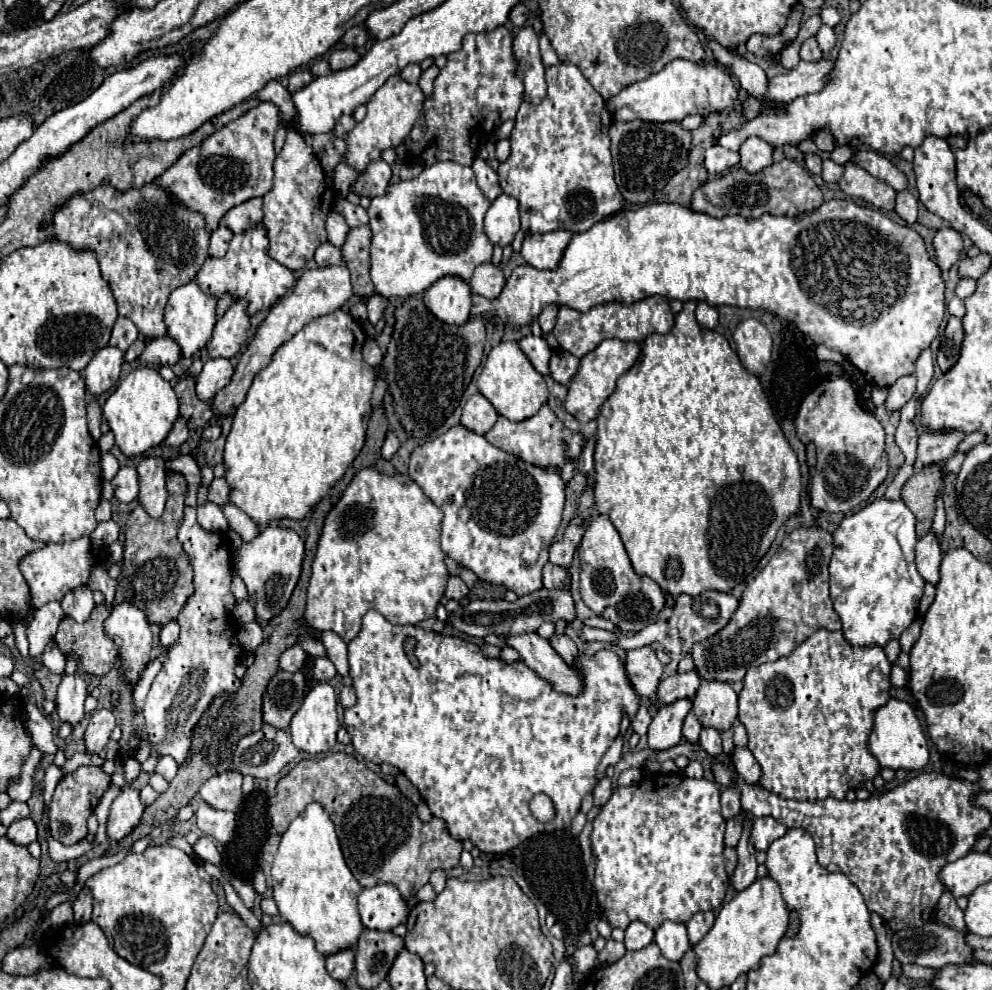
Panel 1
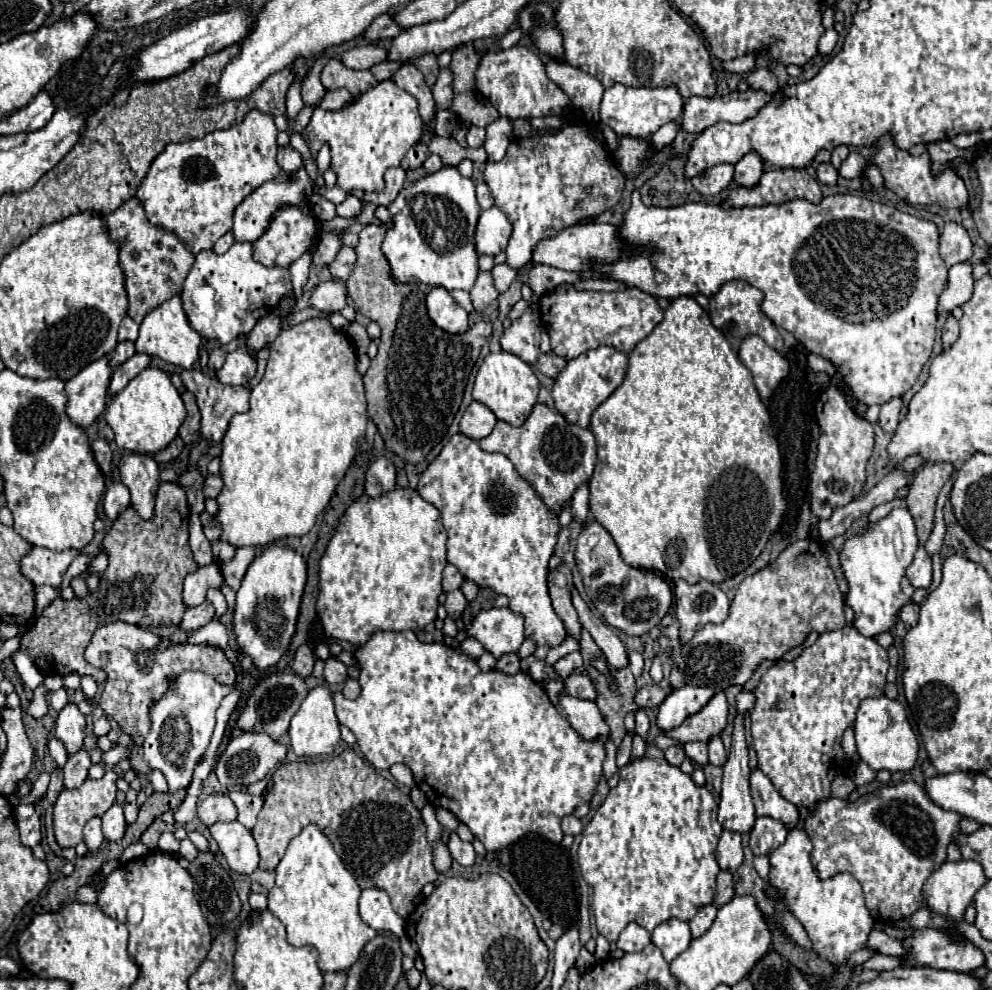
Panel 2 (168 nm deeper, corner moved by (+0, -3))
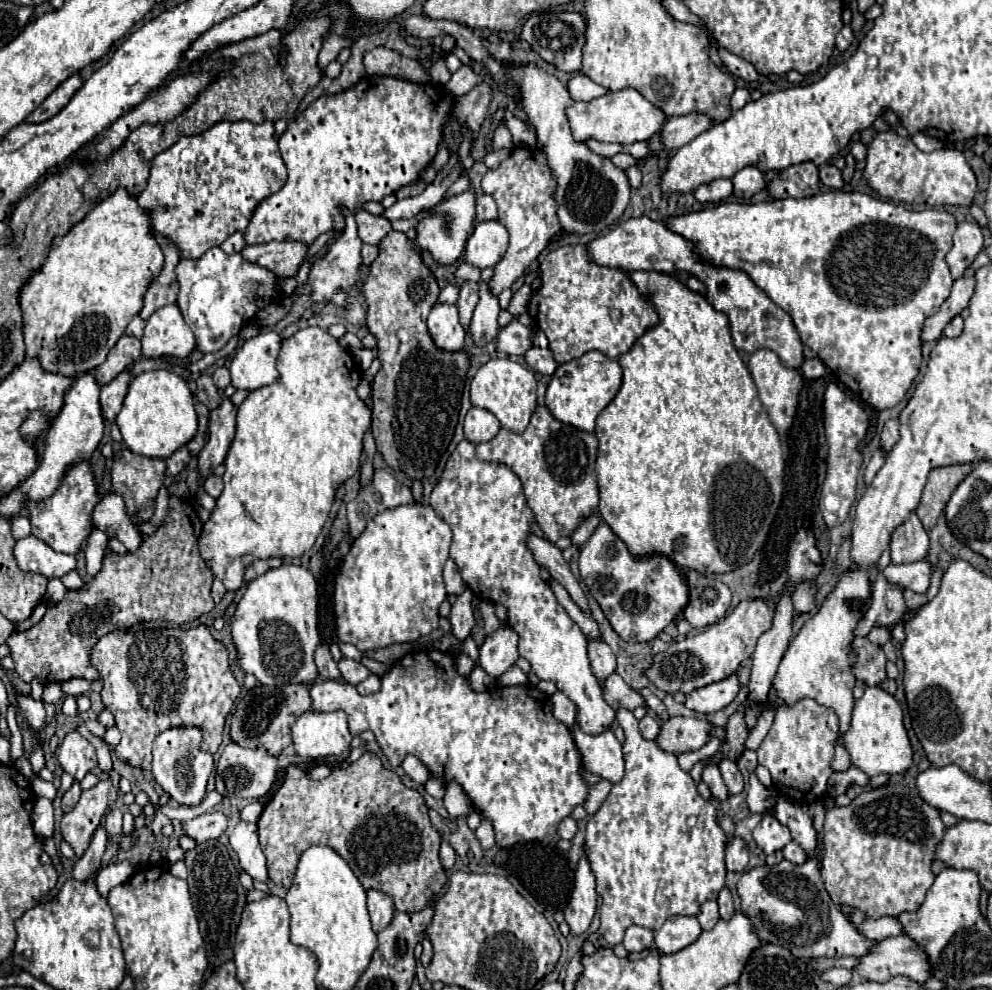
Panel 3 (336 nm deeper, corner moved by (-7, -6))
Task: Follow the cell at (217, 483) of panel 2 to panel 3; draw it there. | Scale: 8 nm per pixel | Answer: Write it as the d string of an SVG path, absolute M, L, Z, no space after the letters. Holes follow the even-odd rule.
M211 475L211 477L207 479L207 483L205 483L205 491L207 491L213 499L217 499L217 497L221 495L221 491L223 491L223 479L217 477L217 475Z

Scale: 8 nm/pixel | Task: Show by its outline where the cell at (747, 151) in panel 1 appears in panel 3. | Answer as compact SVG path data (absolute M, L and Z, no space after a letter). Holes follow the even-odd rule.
M757 167L741 169L731 181L733 181L733 195L741 197L741 199L749 199L765 187L763 173Z

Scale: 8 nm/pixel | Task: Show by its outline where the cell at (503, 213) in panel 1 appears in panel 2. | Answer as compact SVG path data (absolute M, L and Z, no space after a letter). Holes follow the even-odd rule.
M496 206L482 212L476 228L476 250L480 254L500 254L512 236L510 218Z

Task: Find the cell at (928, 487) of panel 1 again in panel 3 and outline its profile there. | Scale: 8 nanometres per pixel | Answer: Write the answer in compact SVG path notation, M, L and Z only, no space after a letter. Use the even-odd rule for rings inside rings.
M971 463L965 465L949 465L949 467L937 467L929 473L927 485L923 489L921 503L917 507L917 515L923 523L923 527L929 531L935 527L937 517L943 513L951 493L957 489L957 485L973 471Z

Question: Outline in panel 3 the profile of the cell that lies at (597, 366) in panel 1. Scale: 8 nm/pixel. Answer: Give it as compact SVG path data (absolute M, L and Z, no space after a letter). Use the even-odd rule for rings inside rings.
M589 351L583 357L557 367L557 371L553 373L553 379L547 387L545 405L557 421L561 421L565 425L573 425L581 431L593 431L597 415L617 395L617 391L621 387L621 377L623 377L623 371L615 359L607 359L599 351Z

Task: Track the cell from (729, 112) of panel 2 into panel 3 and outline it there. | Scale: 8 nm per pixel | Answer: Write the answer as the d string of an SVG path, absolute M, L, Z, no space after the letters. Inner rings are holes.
M691 113L691 115L683 115L683 117L669 117L663 123L659 137L661 137L665 151L673 151L673 149L687 145L691 139L695 139L699 133L707 131L711 125L713 125L711 119L707 119L707 115L701 115L701 113Z

